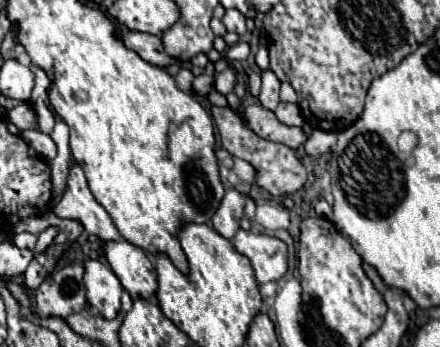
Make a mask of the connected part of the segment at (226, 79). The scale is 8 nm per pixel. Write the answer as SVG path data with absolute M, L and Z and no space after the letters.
M233 65L225 67L221 73L217 73L215 77L215 89L223 95L227 95L229 91L233 91L235 87L235 79L237 79L237 69Z

